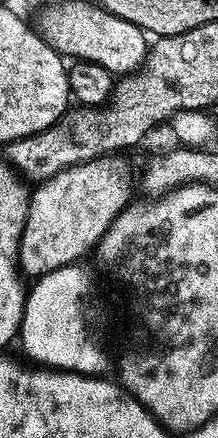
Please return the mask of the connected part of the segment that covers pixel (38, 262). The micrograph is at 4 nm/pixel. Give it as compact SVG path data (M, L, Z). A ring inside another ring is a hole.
M98 157L80 163L78 167L68 167L46 183L38 183L32 188L29 196L29 216L25 222L17 254L20 270L26 276L29 274L33 275L32 277L40 277L55 269L74 266L92 247L94 250L100 244L117 214L130 206L129 175L125 172L124 165L117 159L120 158Z

